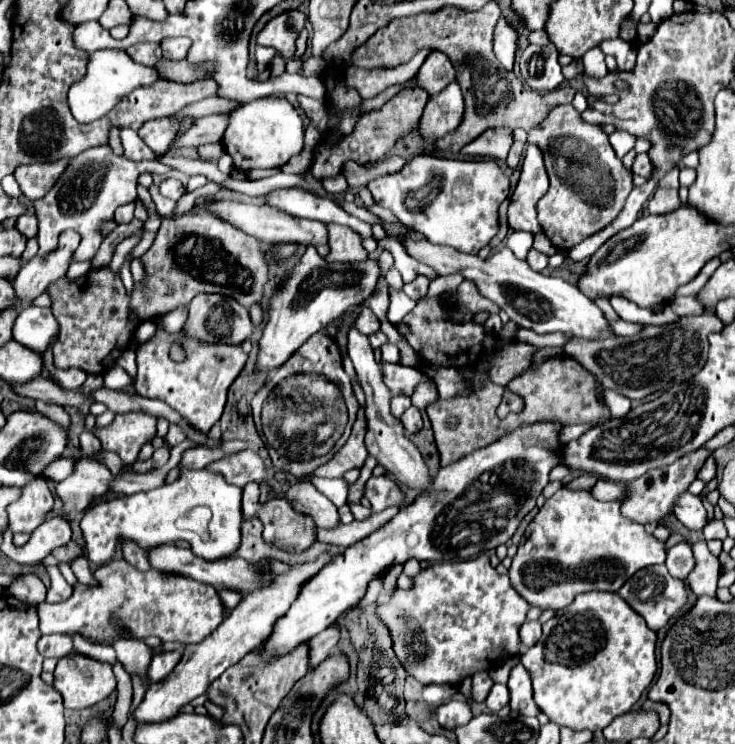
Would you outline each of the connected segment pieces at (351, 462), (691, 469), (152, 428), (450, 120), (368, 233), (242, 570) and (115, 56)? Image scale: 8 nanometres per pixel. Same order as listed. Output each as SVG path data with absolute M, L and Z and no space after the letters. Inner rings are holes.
M364 409L358 411L358 419L352 427L352 435L346 441L346 445L324 465L320 465L314 475L316 477L328 477L328 479L338 479L350 469L360 469L368 457L366 445L364 445L364 435L366 435L366 417Z
M698 449L698 451L692 451L690 455L684 455L682 459L674 461L670 467L664 467L664 469L654 469L654 471L648 471L646 475L642 475L640 479L632 481L628 485L628 495L626 499L622 501L622 515L632 519L632 521L638 521L638 523L650 523L650 521L656 521L660 523L674 507L674 499L684 493L688 489L688 485L696 479L696 473L700 471L702 463L712 455L710 449Z
M130 411L116 415L108 427L94 427L92 433L100 439L106 451L116 451L124 463L134 463L144 443L156 435L156 417Z
M450 83L446 91L430 95L424 115L420 121L420 133L424 139L440 139L446 133L452 133L464 115L464 97L458 83Z
M290 187L290 189L274 189L264 195L268 205L278 207L280 211L286 211L294 217L304 217L304 219L314 219L322 223L340 223L362 237L372 237L372 227L352 215L348 215L344 209L340 209L332 199L324 197L314 197L300 187Z
M164 543L162 547L152 547L150 551L146 551L148 555L148 563L152 569L156 571L164 571L164 573L176 573L176 575L184 575L190 579L196 579L200 583L212 585L214 589L236 589L236 591L252 591L258 585L266 585L270 575L266 573L264 577L256 571L256 565L246 563L244 559L214 559L214 561L206 561L206 559L198 559L190 549L182 549L174 543Z
M100 49L88 55L88 73L80 83L74 83L68 95L68 105L76 121L92 123L106 115L126 93L138 89L142 85L152 85L158 79L158 71L154 67L144 67L134 63L124 51L118 49Z

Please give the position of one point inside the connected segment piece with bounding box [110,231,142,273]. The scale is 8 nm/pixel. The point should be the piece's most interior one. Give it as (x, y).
(125, 247)

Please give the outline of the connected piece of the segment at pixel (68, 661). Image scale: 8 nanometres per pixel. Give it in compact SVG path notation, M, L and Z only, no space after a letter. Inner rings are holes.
M72 653L58 661L54 689L64 697L66 709L86 709L104 701L116 689L116 679L110 663Z

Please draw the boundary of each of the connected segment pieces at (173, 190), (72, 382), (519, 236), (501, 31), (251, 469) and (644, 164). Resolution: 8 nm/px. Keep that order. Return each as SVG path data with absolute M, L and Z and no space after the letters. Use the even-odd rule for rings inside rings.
M168 179L160 185L160 193L172 201L178 201L182 197L182 183L176 179Z
M52 345L48 347L48 351L44 354L44 362L50 371L50 376L57 381L63 388L73 390L79 388L86 381L87 373L78 368L70 368L68 370L56 369L53 365Z
M516 231L509 235L507 246L517 258L525 260L528 251L532 248L533 240L533 234L525 231Z
M500 17L496 25L496 35L494 35L494 53L506 71L512 71L512 65L514 65L516 39L518 39L516 31L508 25L506 19Z
M250 449L224 457L216 463L210 463L208 467L212 467L212 471L216 471L216 473L222 473L228 483L238 485L238 487L244 487L250 481L254 481L258 485L266 483L264 461L260 459L258 453L254 453Z
M647 153L637 154L632 165L632 173L634 175L642 175L642 177L650 177L652 173L652 163Z

